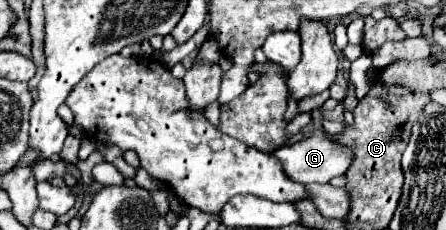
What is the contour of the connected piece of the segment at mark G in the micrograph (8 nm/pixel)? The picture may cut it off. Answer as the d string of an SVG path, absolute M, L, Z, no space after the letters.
M322 124L314 126L314 132L308 138L302 138L292 146L278 148L274 152L274 156L282 162L282 168L288 174L288 178L294 182L300 182L300 184L312 184L312 182L326 184L332 178L346 174L346 170L350 168L350 162L354 158L354 154L350 154L350 150L346 150L346 146L334 142L330 136L324 134Z

